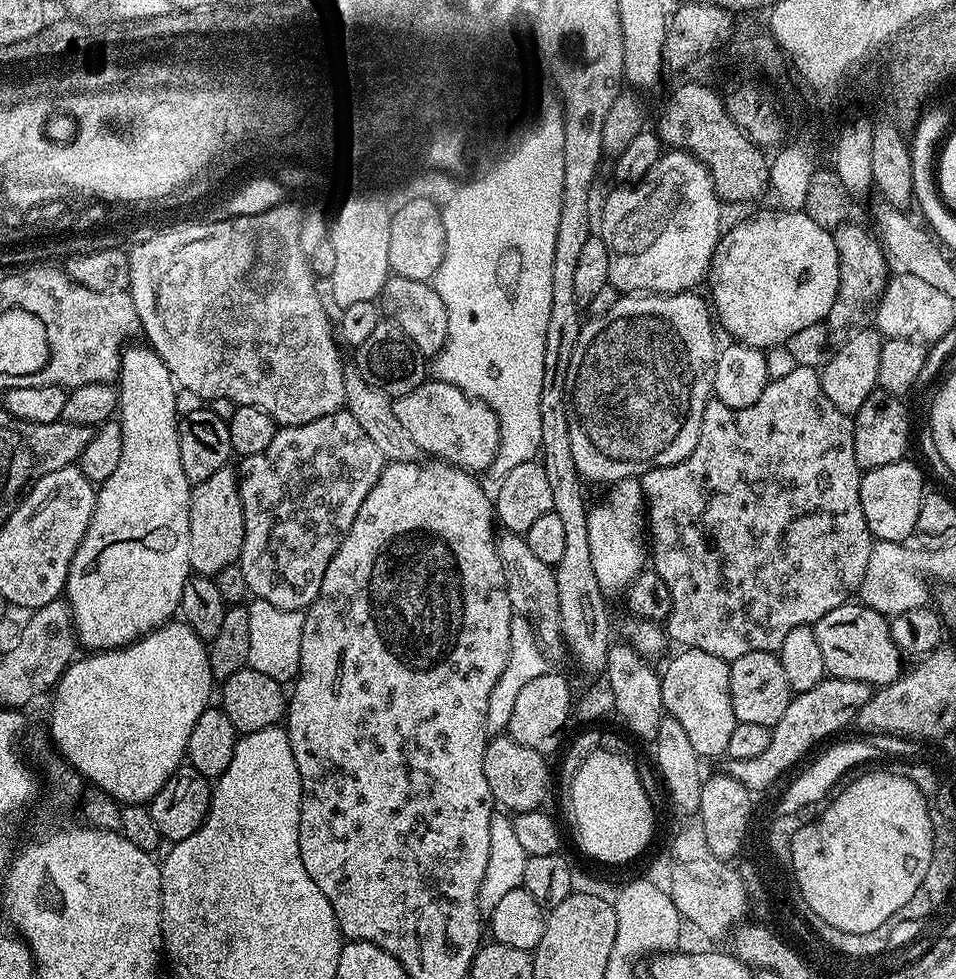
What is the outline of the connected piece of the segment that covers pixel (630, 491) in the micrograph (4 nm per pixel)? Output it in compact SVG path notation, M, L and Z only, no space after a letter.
M633 478L630 480L617 480L607 489L608 492L595 505L594 503L588 509L588 529L590 530L590 559L594 561L594 575L598 577L598 586L605 594L612 594L612 592L623 593L628 585L632 583L632 579L639 575L640 572L645 571L646 568L646 501L644 498L644 491L640 485L639 479Z

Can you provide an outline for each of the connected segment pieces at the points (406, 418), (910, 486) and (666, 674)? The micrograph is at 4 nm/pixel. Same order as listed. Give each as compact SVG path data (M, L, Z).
M428 378L422 386L410 390L410 394L395 397L392 409L394 418L402 422L421 453L433 452L436 455L433 457L447 458L457 468L473 474L491 469L500 449L500 423L489 404L469 398L445 380Z
M905 458L886 466L870 468L860 477L862 514L866 518L866 526L876 540L904 542L907 536L909 539L915 533L918 509L922 506L926 485L919 466L910 461L911 459Z
M684 648L677 652L680 653L669 662L668 669L663 669L660 677L663 711L682 722L700 757L723 757L730 746L730 734L734 734L734 726L738 723L730 700L729 661L697 648Z

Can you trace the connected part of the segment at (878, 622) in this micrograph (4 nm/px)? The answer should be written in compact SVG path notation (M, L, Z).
M860 602L830 610L814 627L825 673L837 680L857 680L873 686L893 684L902 674L902 653L888 629L889 621Z

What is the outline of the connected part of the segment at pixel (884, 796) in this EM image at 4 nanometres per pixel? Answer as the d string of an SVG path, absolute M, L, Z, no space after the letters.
M896 771L868 772L851 780L823 805L824 813L817 820L797 827L792 839L792 870L800 894L814 916L843 932L866 934L878 930L886 918L897 914L914 898L926 878L926 870L930 870L934 834L927 798L910 778Z

